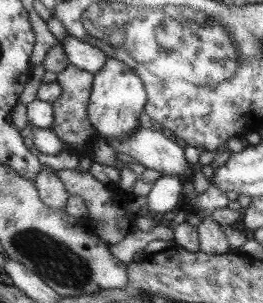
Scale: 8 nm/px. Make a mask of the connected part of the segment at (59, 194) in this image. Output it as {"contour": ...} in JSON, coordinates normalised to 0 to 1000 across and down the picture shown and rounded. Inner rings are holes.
{"contour":[[[152,548],[152,564],[137,571],[122,601],[167,680],[198,693],[247,686],[259,644],[198,554]]]}

